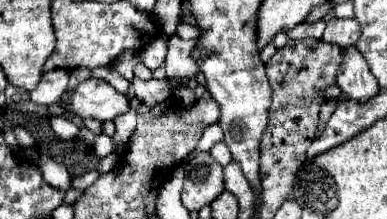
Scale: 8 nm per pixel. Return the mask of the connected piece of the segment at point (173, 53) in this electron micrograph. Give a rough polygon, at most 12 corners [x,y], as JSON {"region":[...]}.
{"region":[[170,36],[166,78],[182,84],[200,72],[196,44]]}

